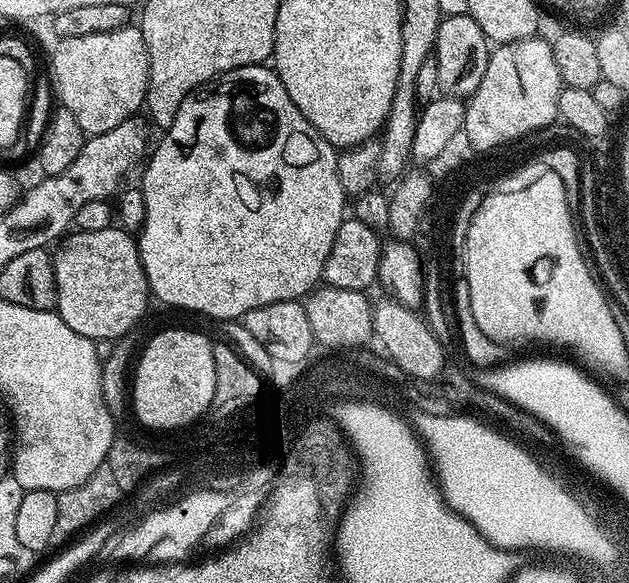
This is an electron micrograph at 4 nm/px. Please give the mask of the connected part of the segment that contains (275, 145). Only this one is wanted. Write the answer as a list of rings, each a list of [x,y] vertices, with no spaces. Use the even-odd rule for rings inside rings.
[[[264,64],[242,66],[200,85],[187,96],[182,106],[178,106],[174,122],[163,129],[161,136],[164,137],[157,144],[155,141],[143,165],[144,184],[139,185],[140,193],[146,198],[146,218],[138,233],[138,247],[140,261],[148,279],[149,293],[172,308],[201,312],[202,315],[213,316],[216,320],[232,320],[235,316],[236,319],[243,318],[250,310],[266,306],[270,302],[286,302],[307,297],[321,283],[324,263],[330,254],[330,246],[334,246],[334,234],[338,234],[338,226],[346,218],[346,194],[342,190],[342,182],[338,182],[337,149],[327,140],[323,140],[314,130],[314,126],[306,122],[302,110],[298,110],[298,106],[290,102],[290,94],[286,94],[286,86],[282,86],[275,71]]]

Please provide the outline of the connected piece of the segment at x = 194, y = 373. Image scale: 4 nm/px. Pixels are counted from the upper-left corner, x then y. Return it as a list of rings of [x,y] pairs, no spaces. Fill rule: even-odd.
[[[168,328],[157,336],[148,336],[134,364],[136,381],[133,379],[130,384],[130,408],[134,416],[136,412],[148,428],[195,425],[211,409],[215,394],[212,346],[211,339],[192,328]]]

